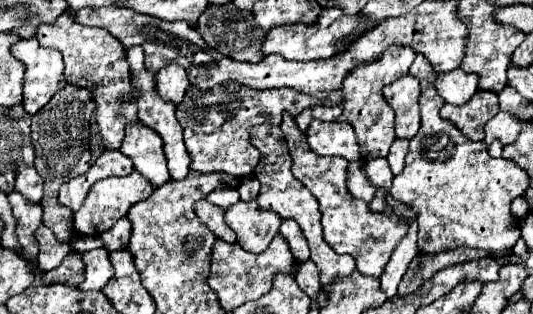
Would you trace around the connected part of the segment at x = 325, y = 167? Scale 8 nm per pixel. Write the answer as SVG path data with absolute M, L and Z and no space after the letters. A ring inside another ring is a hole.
M290 113L282 115L280 123L284 131L284 139L290 151L290 157L294 161L292 175L308 189L320 203L322 211L322 227L324 227L324 241L336 251L352 255L358 263L358 271L368 277L380 277L384 265L388 263L394 247L400 243L400 239L408 233L408 227L398 221L398 217L388 217L384 213L372 213L368 209L368 203L354 199L350 191L346 189L346 173L348 173L348 161L344 157L320 157L312 153L312 149L306 143L306 135L298 129L294 117Z

